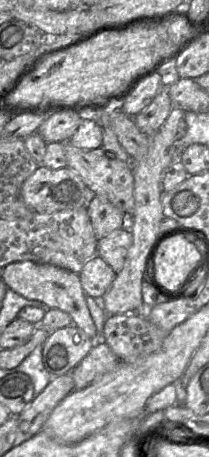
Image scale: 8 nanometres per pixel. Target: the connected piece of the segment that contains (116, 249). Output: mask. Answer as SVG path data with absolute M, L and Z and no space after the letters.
M119 228L98 241L97 254L118 274L124 267L132 240L132 233Z

